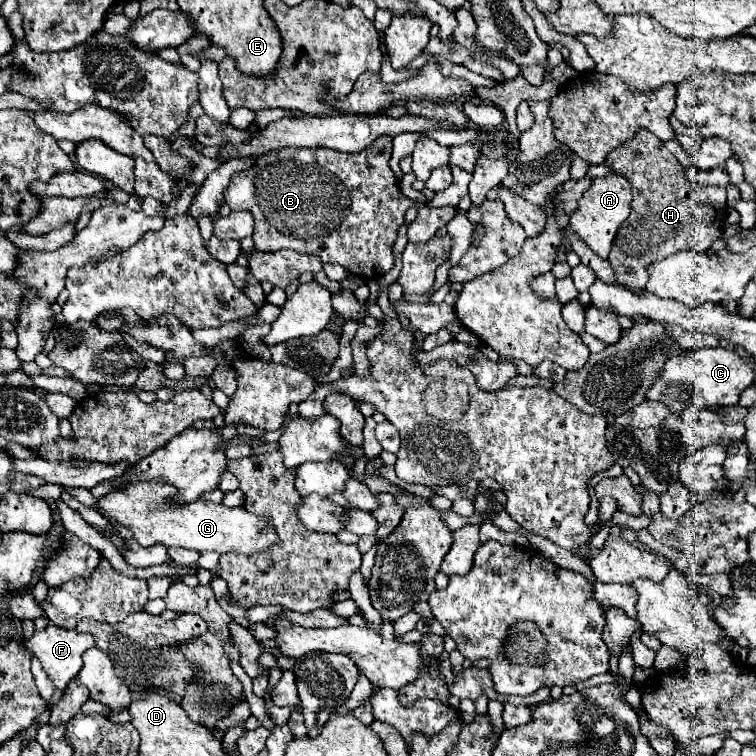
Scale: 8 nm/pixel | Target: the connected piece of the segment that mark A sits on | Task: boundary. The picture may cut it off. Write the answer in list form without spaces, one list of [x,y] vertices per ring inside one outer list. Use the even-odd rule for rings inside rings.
[[[610,174],[606,178],[596,178],[592,186],[580,196],[578,208],[570,216],[570,230],[602,260],[608,260],[612,240],[620,228],[620,224],[630,214],[630,182],[618,174]]]

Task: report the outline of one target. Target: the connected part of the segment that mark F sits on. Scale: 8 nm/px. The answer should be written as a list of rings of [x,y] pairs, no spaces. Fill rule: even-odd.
[[[46,626],[22,642],[30,654],[38,656],[46,674],[56,688],[66,690],[72,678],[80,672],[82,654],[94,646],[92,634],[80,634],[60,626]]]

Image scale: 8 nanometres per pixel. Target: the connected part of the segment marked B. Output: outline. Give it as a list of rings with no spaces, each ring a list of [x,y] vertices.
[[[376,138],[368,150],[348,154],[330,148],[292,148],[280,150],[272,154],[264,154],[256,164],[248,170],[236,172],[230,178],[230,184],[224,192],[224,202],[232,210],[250,210],[254,216],[254,246],[256,250],[296,250],[300,254],[316,254],[322,262],[340,264],[344,270],[358,278],[380,278],[384,276],[394,260],[392,260],[392,244],[398,236],[398,228],[405,222],[406,210],[417,208],[417,217],[407,229],[408,241],[412,243],[426,242],[438,228],[444,228],[456,214],[456,206],[440,206],[432,208],[426,202],[412,202],[406,198],[398,186],[398,178],[390,168],[392,158],[392,138]]]

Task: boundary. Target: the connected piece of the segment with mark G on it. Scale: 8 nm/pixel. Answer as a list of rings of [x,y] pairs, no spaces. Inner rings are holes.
[[[132,482],[124,490],[114,490],[96,502],[96,510],[106,520],[116,520],[120,526],[134,534],[140,546],[152,546],[162,542],[166,546],[180,546],[188,550],[216,550],[226,552],[260,552],[276,542],[276,532],[266,518],[248,514],[244,508],[226,508],[224,504],[214,504],[198,498],[196,502],[176,502],[176,488],[166,482]]]

